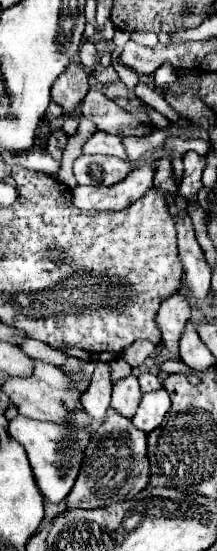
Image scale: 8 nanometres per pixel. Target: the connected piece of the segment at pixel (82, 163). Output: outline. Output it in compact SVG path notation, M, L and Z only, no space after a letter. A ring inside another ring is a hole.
M86 156L74 160L74 176L78 184L86 186L112 186L124 180L136 168L134 162L116 156Z

